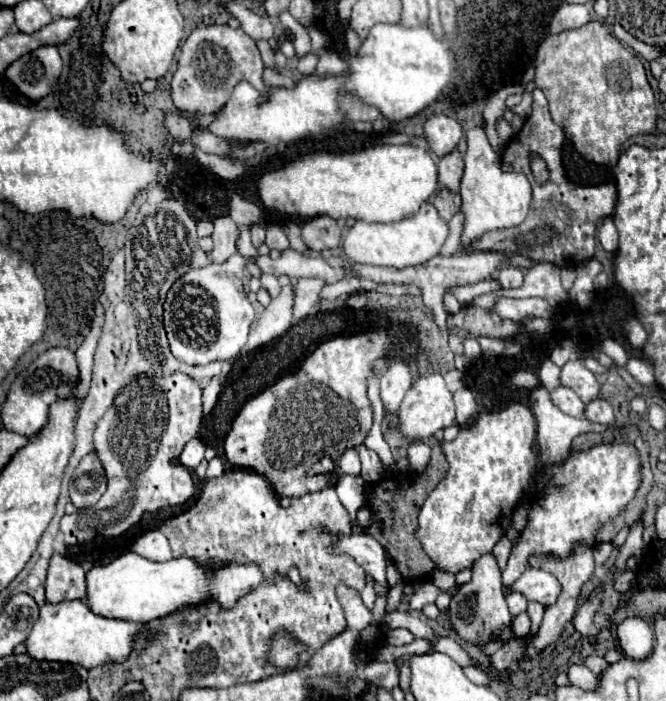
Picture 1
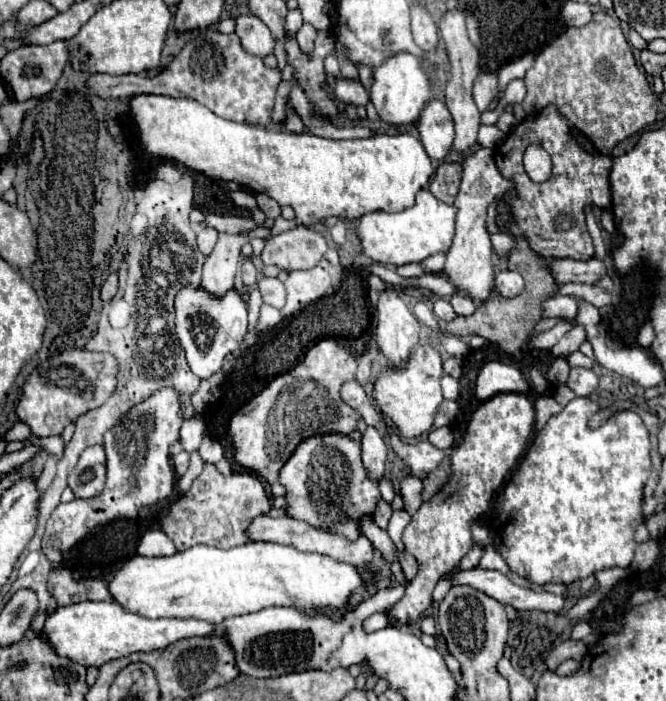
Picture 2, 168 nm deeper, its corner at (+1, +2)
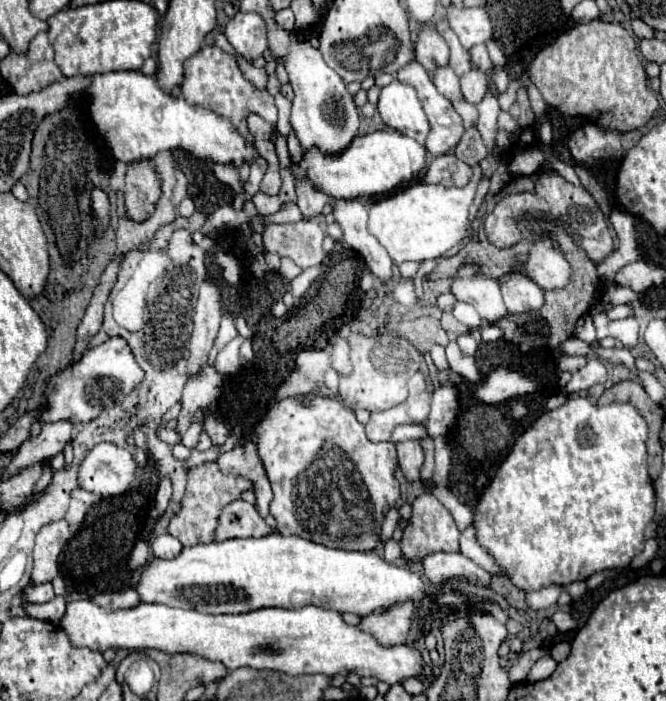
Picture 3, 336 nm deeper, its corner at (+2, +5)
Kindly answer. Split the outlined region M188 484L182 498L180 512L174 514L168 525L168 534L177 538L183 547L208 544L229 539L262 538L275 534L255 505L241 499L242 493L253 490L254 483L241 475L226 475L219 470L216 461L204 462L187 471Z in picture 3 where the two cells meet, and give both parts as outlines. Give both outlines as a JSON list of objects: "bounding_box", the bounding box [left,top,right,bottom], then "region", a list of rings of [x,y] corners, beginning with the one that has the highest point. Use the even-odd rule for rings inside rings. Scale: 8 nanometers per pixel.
[{"bounding_box":[168,461,254,547],"region":[[[216,461],[204,462],[200,466],[187,471],[188,484],[182,498],[180,512],[174,514],[168,525],[168,534],[177,538],[183,547],[192,547],[196,544],[208,544],[215,541],[216,528],[219,516],[225,506],[241,499],[242,493],[253,490],[254,483],[241,475],[226,475],[219,470]]]},{"bounding_box":[215,499,277,541],"region":[[[238,499],[222,510],[215,541],[262,538],[275,534],[276,531],[277,529],[270,527],[260,516],[255,505],[245,502],[244,499]]]}]

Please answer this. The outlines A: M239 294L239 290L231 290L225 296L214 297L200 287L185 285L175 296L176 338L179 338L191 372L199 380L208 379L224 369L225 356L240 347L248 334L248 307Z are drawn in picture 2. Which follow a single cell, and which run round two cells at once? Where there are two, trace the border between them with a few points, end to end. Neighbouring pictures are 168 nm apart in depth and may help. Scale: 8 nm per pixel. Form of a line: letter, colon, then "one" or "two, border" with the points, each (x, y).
A: one

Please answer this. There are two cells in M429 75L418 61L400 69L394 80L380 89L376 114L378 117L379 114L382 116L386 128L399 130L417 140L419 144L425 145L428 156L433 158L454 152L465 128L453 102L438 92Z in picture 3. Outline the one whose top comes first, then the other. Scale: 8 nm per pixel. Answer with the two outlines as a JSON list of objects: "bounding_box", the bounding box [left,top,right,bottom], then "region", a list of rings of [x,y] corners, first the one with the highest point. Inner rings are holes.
[{"bounding_box":[396,61,465,158],"region":[[[418,61],[406,65],[406,67],[400,69],[397,72],[396,77],[402,82],[407,82],[408,84],[414,86],[414,89],[417,92],[418,100],[422,104],[424,113],[430,123],[430,130],[427,133],[425,148],[430,158],[442,156],[447,153],[454,152],[455,146],[458,145],[462,135],[464,135],[465,128],[463,126],[463,119],[460,114],[456,112],[453,102],[448,100],[448,98],[442,96],[435,88],[434,84],[429,78],[429,73],[423,68],[422,64]]]},{"bounding_box":[376,76,430,145],"region":[[[395,76],[390,84],[380,89],[376,114],[386,122],[384,126],[399,130],[419,144],[425,145],[430,123],[414,86],[398,80]]]}]

